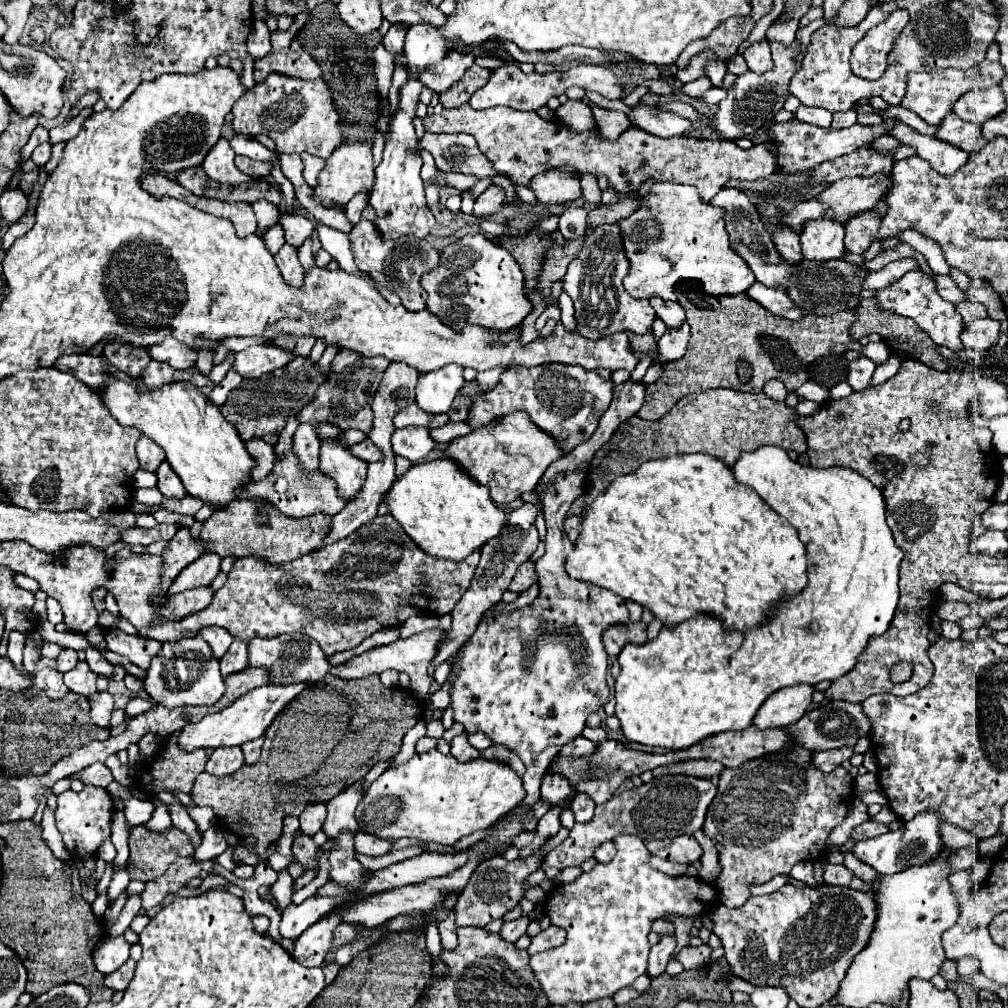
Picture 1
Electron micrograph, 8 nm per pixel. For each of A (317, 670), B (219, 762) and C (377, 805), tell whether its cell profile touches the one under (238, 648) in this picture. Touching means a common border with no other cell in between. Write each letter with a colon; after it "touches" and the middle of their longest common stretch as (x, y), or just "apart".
A: touches (247, 653)
B: apart
C: apart

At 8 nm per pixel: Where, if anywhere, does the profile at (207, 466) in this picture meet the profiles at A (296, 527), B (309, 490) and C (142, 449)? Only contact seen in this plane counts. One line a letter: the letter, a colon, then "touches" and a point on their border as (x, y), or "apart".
A: touches (227, 504)
B: touches (239, 487)
C: touches (157, 444)

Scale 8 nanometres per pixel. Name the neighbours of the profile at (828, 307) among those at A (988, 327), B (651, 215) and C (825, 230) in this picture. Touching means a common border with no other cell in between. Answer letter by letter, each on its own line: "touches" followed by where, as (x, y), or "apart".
A: apart
B: touches (730, 242)
C: touches (821, 260)

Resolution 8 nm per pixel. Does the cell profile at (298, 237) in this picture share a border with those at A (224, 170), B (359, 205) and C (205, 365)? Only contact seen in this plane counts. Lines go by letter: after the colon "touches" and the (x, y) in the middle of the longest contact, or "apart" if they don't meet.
A: apart
B: apart
C: apart

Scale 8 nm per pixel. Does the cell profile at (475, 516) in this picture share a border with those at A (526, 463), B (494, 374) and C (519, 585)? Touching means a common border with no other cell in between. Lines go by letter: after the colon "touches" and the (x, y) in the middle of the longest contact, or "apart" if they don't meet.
A: touches (475, 479)
B: apart
C: apart

